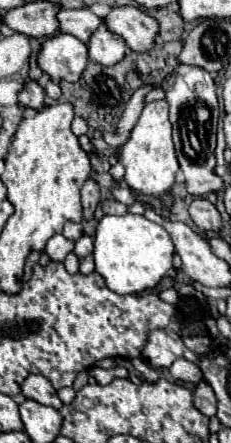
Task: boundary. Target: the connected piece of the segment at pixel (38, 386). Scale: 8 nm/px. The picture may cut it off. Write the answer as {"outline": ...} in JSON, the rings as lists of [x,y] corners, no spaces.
{"outline":[[[31,374],[25,382],[23,382],[23,396],[25,398],[31,398],[31,400],[37,400],[39,404],[45,404],[45,406],[53,406],[53,408],[61,408],[63,402],[59,400],[57,396],[57,390],[51,386],[51,382],[41,376],[41,374]]]}

